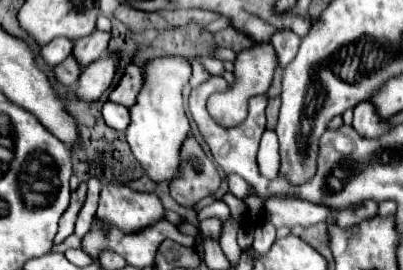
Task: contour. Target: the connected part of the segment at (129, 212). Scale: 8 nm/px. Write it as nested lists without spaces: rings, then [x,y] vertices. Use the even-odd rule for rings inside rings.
[[[105,183],[99,195],[97,217],[111,221],[123,231],[137,231],[163,217],[161,199],[155,193],[141,193],[125,183]]]

